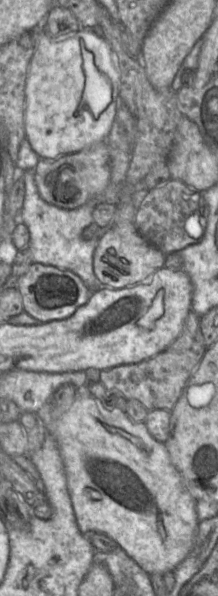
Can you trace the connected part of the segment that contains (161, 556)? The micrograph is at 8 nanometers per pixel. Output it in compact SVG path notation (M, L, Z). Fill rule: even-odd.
M86 388L76 389L76 396L72 405L59 418L50 422L50 426L47 426L47 432L54 437L58 445L65 468L72 507L77 525L81 532L83 534L100 532L108 535L148 574L164 574L167 571L173 572L173 570L190 553L200 521L197 517L196 511L197 501L185 488L180 473L171 462L169 452L165 444L155 440L150 435L144 422L133 421L122 409L106 409L98 399L88 392Z

